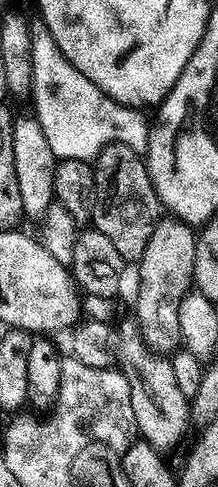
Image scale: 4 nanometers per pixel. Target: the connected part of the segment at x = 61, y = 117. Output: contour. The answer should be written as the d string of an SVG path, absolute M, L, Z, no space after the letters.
M36 21L31 24L33 41L33 83L31 91L31 102L36 102L36 118L42 125L42 133L46 133L46 142L50 149L54 149L57 160L65 159L85 159L87 161L95 160L100 150L111 143L121 143L130 145L130 149L144 153L148 149L148 133L150 130L149 120L144 120L139 110L134 107L127 107L118 101L114 101L90 77L78 73L70 61L66 61L64 54L58 49L54 37L50 37L48 26L42 21Z

